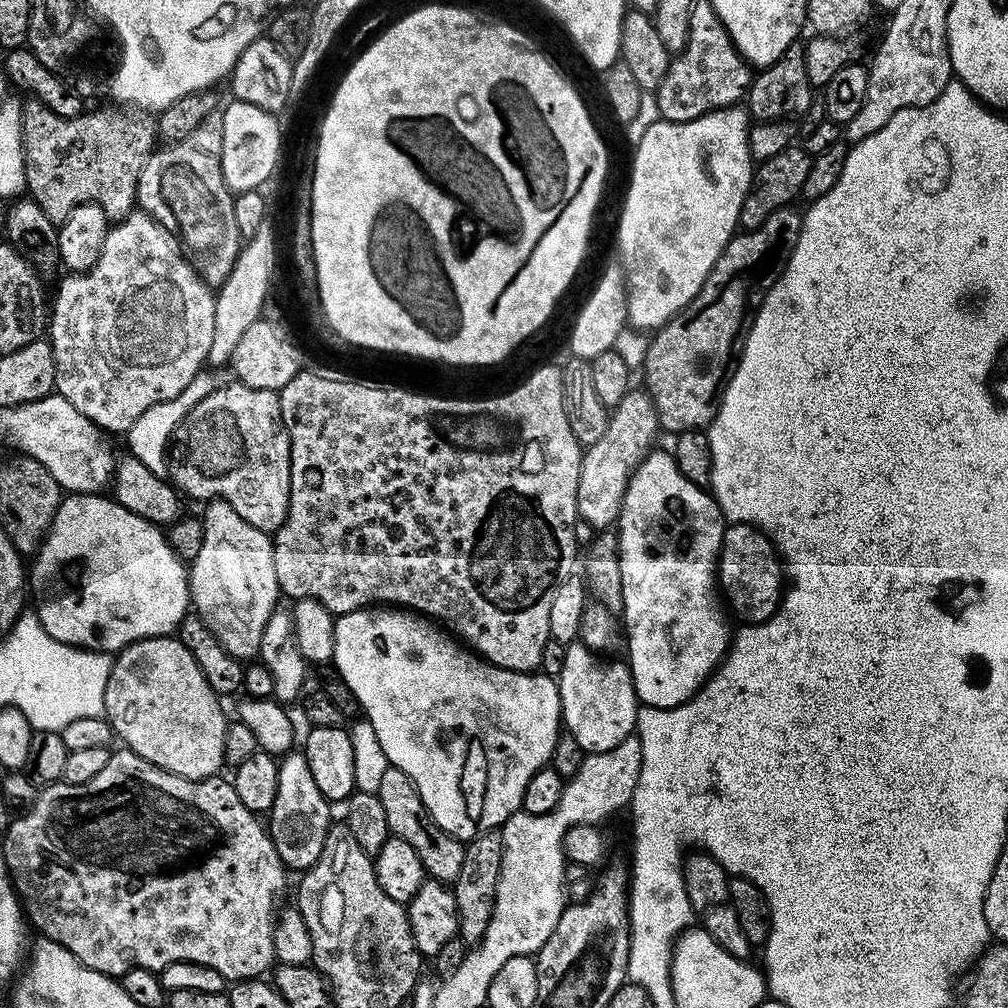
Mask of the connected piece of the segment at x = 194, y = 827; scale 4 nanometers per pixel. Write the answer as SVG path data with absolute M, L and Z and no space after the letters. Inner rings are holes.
M121 747L112 752L110 762L106 762L106 767L101 770L95 778L90 778L90 782L82 782L81 784L65 784L57 782L54 784L43 785L36 793L36 801L29 808L23 809L13 819L7 828L3 829L4 836L4 852L2 858L8 867L8 877L12 880L12 887L16 889L16 895L22 905L23 911L26 913L27 919L34 927L40 931L39 935L46 940L58 942L58 946L62 946L66 950L70 950L70 954L74 954L74 958L78 958L78 962L84 967L101 972L103 976L119 978L122 974L126 974L126 970L131 968L148 968L151 972L159 974L166 966L170 966L175 960L185 960L186 962L194 962L202 966L210 966L210 970L218 970L218 974L222 974L225 981L235 982L238 980L254 980L265 975L264 971L271 969L274 964L274 946L272 945L272 925L274 923L274 912L272 916L272 907L276 904L276 895L284 888L284 875L286 869L282 858L278 854L278 850L274 846L272 836L268 833L267 827L258 821L257 813L246 810L246 806L242 806L242 801L238 799L238 794L234 790L231 779L209 778L207 780L191 780L190 778L182 778L178 774L170 774L166 770L162 770L158 766L154 766L150 762L146 762L146 758L142 758L138 754L134 754L129 748Z

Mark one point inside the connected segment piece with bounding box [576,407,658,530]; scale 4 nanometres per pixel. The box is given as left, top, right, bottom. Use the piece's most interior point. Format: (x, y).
(607, 465)

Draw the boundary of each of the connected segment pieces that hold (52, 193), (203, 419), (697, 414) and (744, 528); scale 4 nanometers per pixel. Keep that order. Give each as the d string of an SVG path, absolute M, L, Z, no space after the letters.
M28 98L25 101L23 101L20 110L20 133L22 134L22 150L24 151L24 187L30 199L38 202L38 206L42 206L46 218L50 218L58 226L68 217L68 212L74 210L74 206L82 206L83 204L102 206L102 210L109 213L111 219L116 222L128 217L137 207L136 187L138 186L138 178L142 174L142 166L146 166L149 156L152 155L158 144L156 116L143 110L116 110L120 112L89 112L88 110L76 117L63 117L54 114L54 110L48 109L38 99Z
M239 382L218 386L172 431L166 452L167 479L185 497L211 502L224 500L250 526L275 534L282 526L290 502L290 438L280 413L280 397L270 390L254 390Z
M792 206L779 208L777 212L770 214L770 218L766 218L766 222L762 222L762 226L733 235L722 250L718 262L714 262L702 290L698 290L695 298L673 320L655 329L653 336L656 337L649 342L648 349L644 352L644 384L652 399L655 419L663 431L665 428L671 434L679 434L707 429L720 412L720 400L728 389L732 375L736 373L740 353L744 350L744 340L752 329L756 311L765 294L784 273L800 237L802 216L794 209Z
M729 523L724 530L724 544L720 547L718 561L718 588L730 609L731 615L744 620L745 625L761 624L775 614L780 597L786 587L786 573L779 552L772 545L772 539L765 532L758 531L753 524Z

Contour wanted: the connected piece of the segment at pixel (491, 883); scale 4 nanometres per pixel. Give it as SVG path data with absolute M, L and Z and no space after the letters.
M500 830L481 831L464 844L462 870L458 870L458 878L451 885L451 889L456 899L460 919L458 935L469 946L476 945L486 934L486 926L490 922L494 901L496 901L503 853L504 834Z

